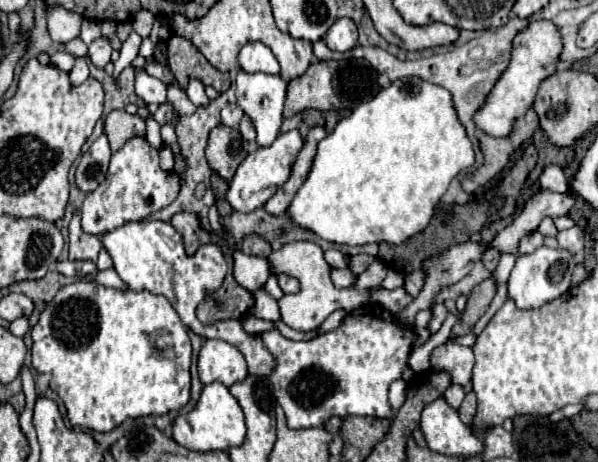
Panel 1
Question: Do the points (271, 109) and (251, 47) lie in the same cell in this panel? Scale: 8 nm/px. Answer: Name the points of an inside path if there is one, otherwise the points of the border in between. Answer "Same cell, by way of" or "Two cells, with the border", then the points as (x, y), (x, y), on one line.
Two cells, with the border (239, 69), (248, 71), (249, 73), (265, 72), (269, 75), (280, 75)

